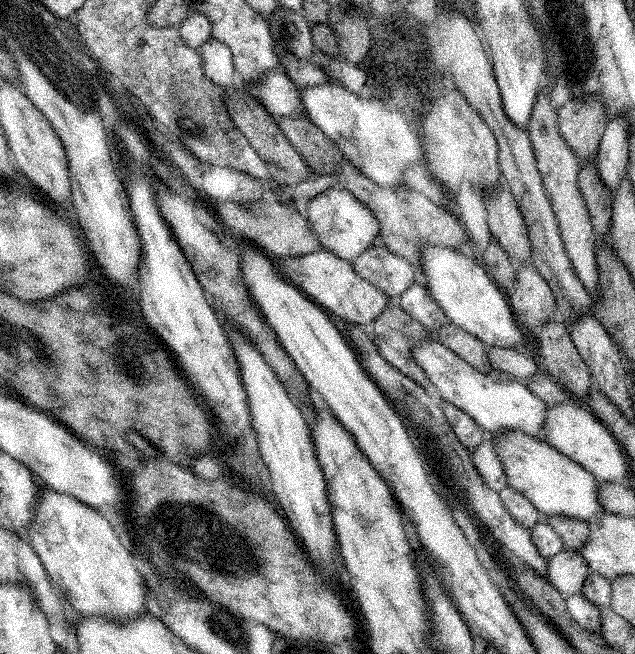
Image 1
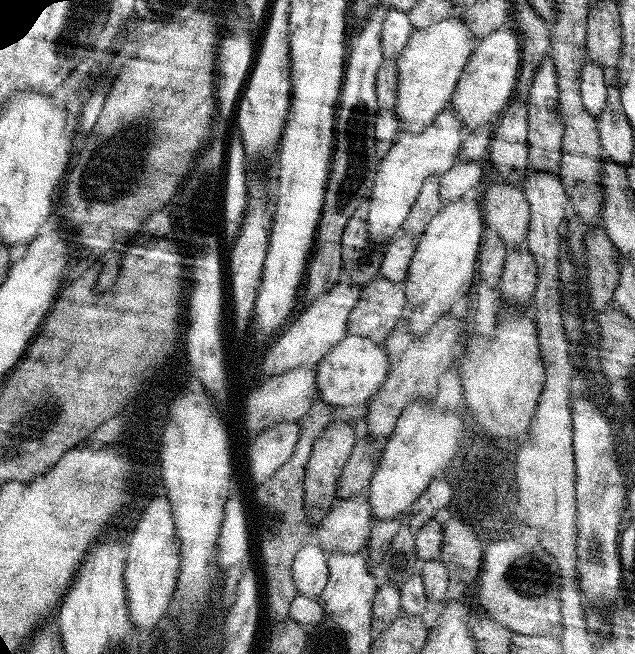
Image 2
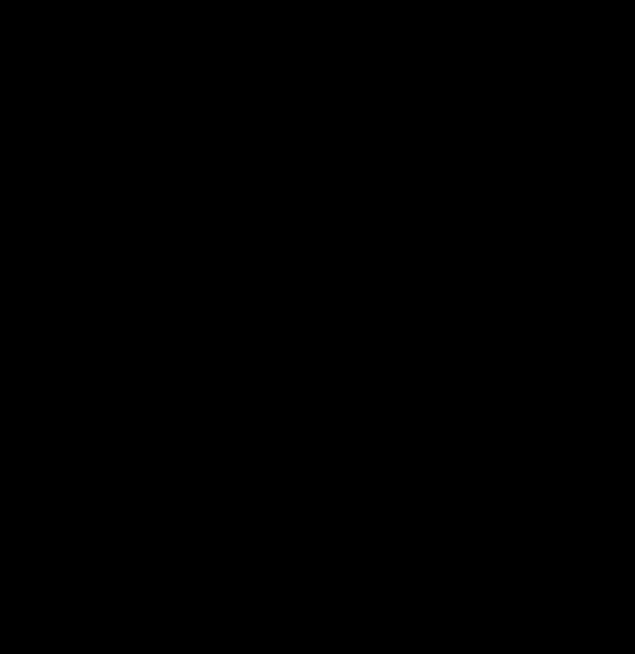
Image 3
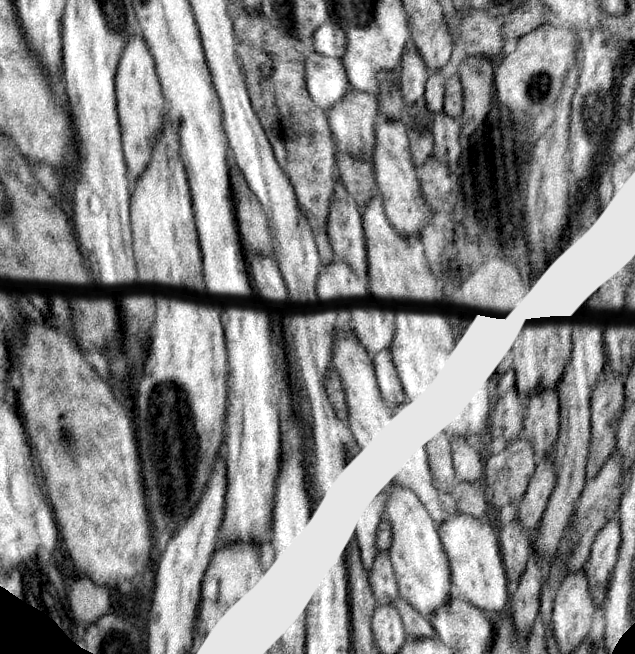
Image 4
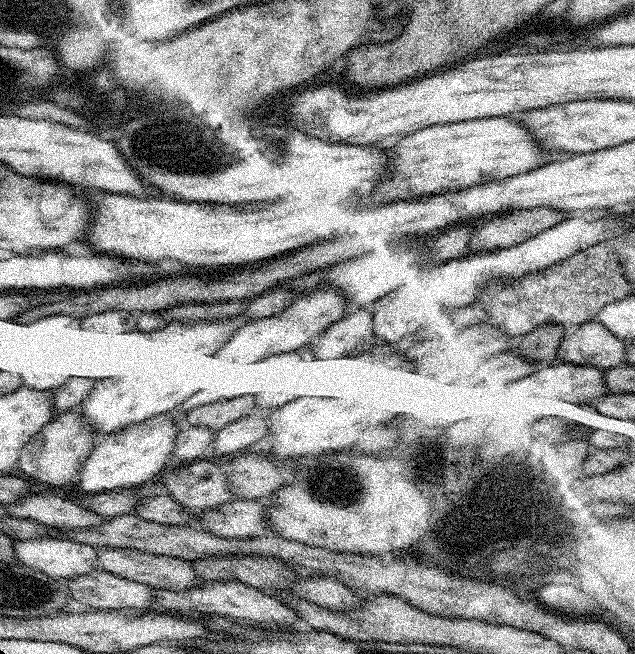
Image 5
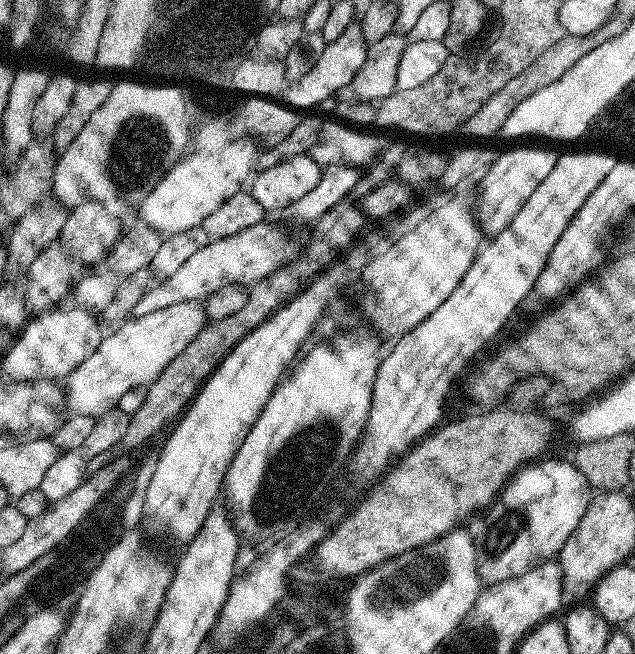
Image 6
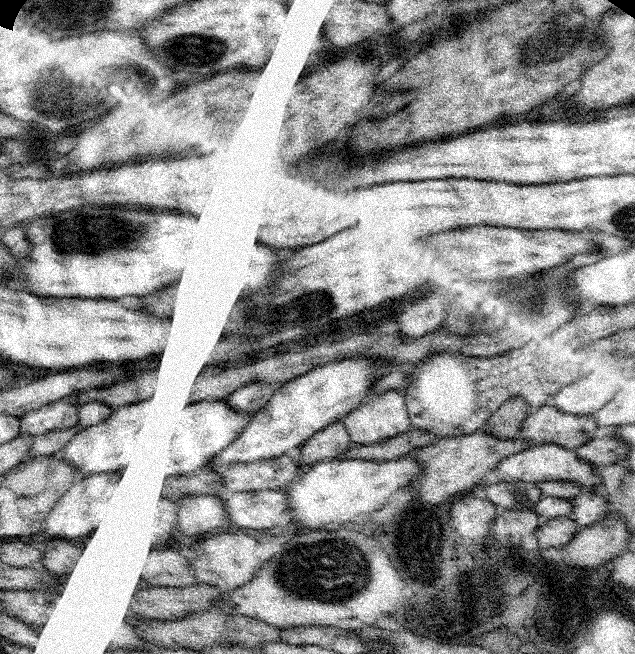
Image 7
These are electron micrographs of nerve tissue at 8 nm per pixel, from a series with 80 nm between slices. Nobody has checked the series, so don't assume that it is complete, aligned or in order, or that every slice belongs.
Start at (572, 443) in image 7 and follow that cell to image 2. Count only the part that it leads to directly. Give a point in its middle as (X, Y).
(344, 529)

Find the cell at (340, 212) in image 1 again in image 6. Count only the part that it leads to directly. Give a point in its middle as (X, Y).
(278, 189)

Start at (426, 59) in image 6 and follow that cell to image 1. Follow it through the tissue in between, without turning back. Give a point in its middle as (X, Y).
(216, 61)

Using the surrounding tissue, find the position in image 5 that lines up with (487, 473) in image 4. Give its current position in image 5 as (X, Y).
(209, 466)

